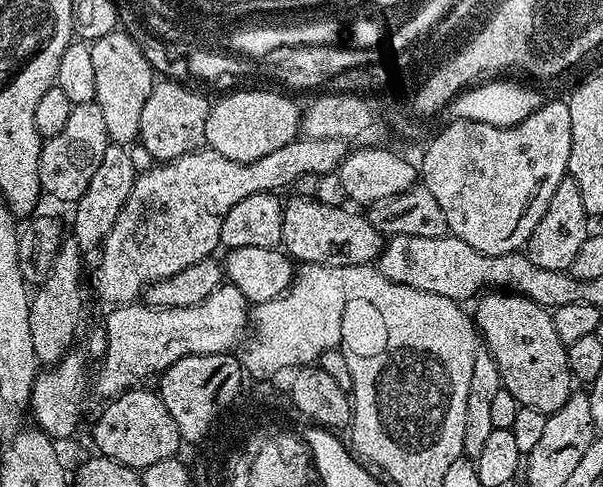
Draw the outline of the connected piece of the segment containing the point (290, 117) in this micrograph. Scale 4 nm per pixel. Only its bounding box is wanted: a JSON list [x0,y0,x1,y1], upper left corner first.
[206,89,302,161]

